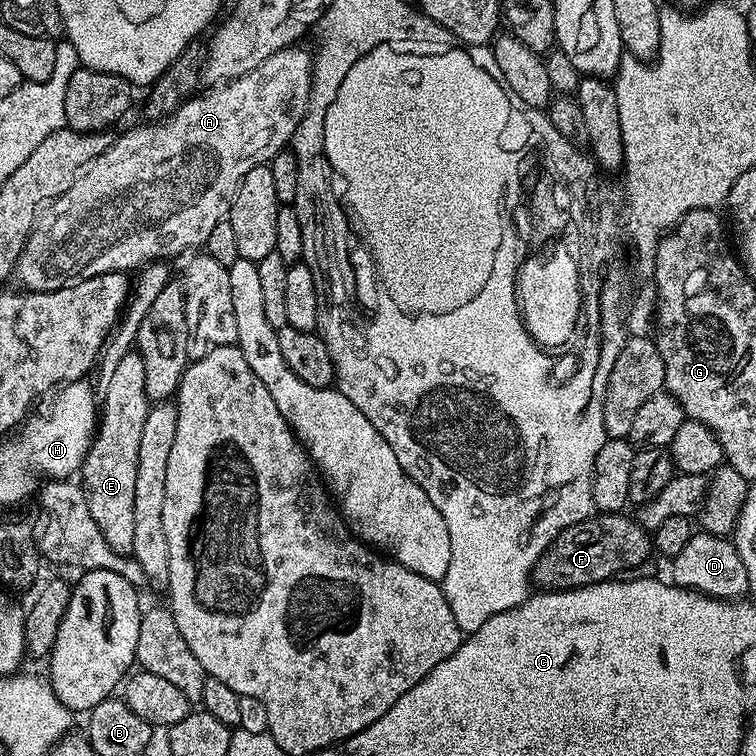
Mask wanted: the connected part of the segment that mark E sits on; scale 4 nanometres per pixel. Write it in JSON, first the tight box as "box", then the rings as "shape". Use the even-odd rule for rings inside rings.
{"box":[78,352,150,556],"shape":[[[128,352],[103,387],[104,404],[102,400],[98,408],[96,434],[92,437],[78,480],[83,485],[90,515],[106,538],[106,545],[122,556],[131,556],[134,550],[134,478],[138,475],[138,442],[142,438],[142,422],[146,422],[150,407],[140,353]]]}

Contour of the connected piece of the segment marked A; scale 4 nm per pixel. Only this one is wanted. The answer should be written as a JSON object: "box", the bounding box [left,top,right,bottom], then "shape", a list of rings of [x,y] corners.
{"box":[14,46,313,292],"shape":[[[304,46],[278,50],[274,54],[270,54],[270,58],[266,58],[266,62],[262,62],[262,66],[254,66],[254,70],[250,70],[250,74],[242,74],[242,78],[232,80],[229,84],[209,87],[204,90],[208,92],[202,93],[201,96],[193,95],[185,100],[171,116],[163,117],[159,122],[148,122],[152,124],[144,124],[141,128],[132,128],[129,132],[122,133],[120,137],[117,135],[105,152],[98,154],[98,158],[89,162],[88,167],[72,183],[70,190],[66,190],[61,196],[56,197],[36,217],[36,225],[32,227],[31,234],[26,238],[24,249],[16,262],[14,276],[20,279],[21,285],[19,284],[19,287],[30,292],[58,290],[73,281],[94,278],[98,274],[106,274],[107,272],[131,273],[133,270],[143,268],[145,264],[168,262],[171,261],[171,256],[180,256],[183,252],[188,251],[191,253],[196,250],[191,250],[191,248],[196,248],[199,244],[200,247],[207,245],[210,230],[214,230],[214,226],[218,226],[218,222],[227,217],[229,210],[232,209],[238,186],[246,178],[246,174],[250,174],[254,170],[254,166],[268,164],[276,154],[284,150],[291,141],[292,135],[296,133],[298,122],[302,122],[304,111],[308,109],[308,98],[312,93],[313,53],[309,49],[307,52],[306,49],[300,47]]]}

